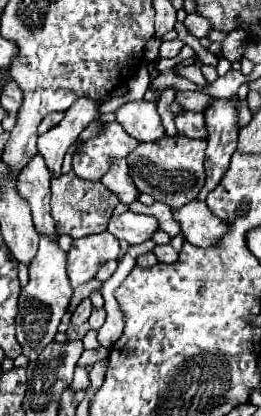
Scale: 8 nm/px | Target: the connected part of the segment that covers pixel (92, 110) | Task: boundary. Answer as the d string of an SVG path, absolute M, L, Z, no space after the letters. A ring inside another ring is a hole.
M78 98L66 112L64 120L38 138L38 152L44 156L50 172L60 170L68 148L76 142L80 132L92 120L98 118L100 118L100 102L92 102L90 98Z

